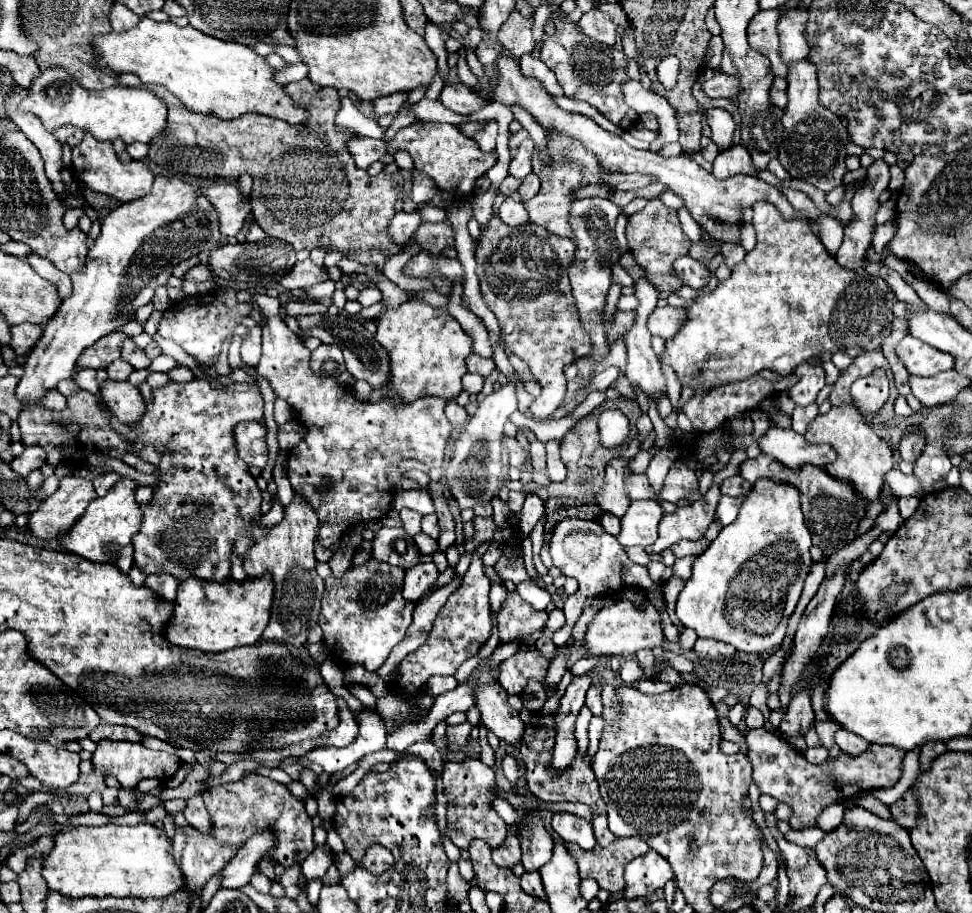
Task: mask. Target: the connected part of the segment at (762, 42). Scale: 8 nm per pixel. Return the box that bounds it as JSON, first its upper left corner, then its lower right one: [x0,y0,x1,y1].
[747,10,787,76]

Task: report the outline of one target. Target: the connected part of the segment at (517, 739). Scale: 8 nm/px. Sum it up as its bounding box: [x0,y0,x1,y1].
[477,684,525,746]

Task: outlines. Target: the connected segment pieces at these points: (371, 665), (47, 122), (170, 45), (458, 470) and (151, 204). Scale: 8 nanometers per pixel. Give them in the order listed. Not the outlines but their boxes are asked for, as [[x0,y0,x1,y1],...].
[[319,558,415,672],[19,68,167,144],[95,16,307,124],[445,374,521,508],[17,176,221,404]]

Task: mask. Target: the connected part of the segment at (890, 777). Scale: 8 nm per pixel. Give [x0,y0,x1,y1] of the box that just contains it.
[745,728,905,830]

